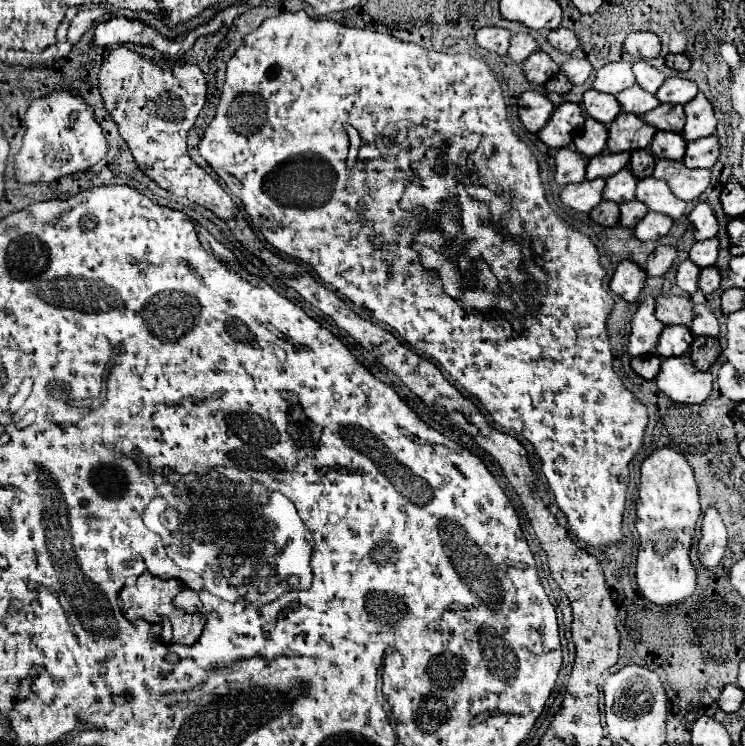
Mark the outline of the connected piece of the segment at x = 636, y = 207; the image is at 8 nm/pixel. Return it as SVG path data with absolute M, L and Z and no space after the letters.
M632 200L632 202L626 202L626 204L620 204L620 224L624 228L634 228L638 224L638 220L642 220L642 216L646 214L646 206L644 204L638 204L638 200Z

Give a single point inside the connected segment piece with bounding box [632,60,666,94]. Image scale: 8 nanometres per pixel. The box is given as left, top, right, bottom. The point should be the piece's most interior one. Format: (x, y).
(649, 78)

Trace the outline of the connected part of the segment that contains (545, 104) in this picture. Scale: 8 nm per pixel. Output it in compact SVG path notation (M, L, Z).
M528 90L518 98L518 116L528 132L538 132L554 112L554 104L542 92Z

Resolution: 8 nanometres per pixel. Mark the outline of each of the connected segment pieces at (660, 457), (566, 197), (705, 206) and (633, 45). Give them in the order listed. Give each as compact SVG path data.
M670 448L654 450L640 466L636 502L636 530L640 534L636 584L652 604L678 604L694 592L696 570L690 564L690 546L698 518L698 486L686 458Z
M584 180L580 184L564 186L560 192L560 200L564 206L576 212L590 212L596 204L602 202L604 180Z
M698 202L694 210L688 214L688 220L692 224L694 240L708 240L714 238L718 232L718 222L708 202Z
M632 32L624 44L622 44L624 52L628 54L638 54L644 60L648 58L656 58L660 54L660 38L656 38L652 32Z

